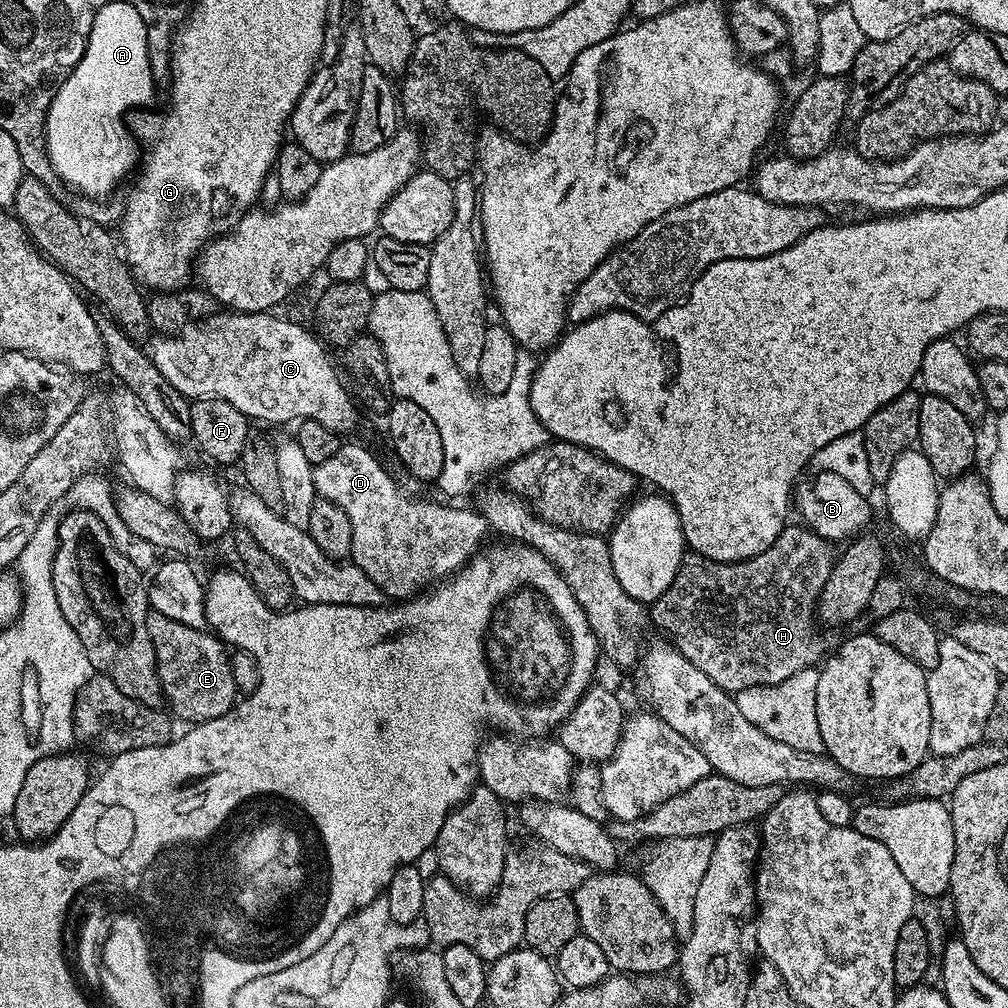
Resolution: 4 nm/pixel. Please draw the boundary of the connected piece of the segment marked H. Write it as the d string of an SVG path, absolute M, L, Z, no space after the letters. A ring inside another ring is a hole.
M785 526L762 554L734 564L720 564L689 551L678 566L678 574L674 574L674 582L650 605L650 620L652 616L653 622L668 635L667 643L694 662L723 692L735 694L754 686L786 682L786 678L819 665L829 651L816 620L820 595L834 563L833 545L807 526L792 527Z

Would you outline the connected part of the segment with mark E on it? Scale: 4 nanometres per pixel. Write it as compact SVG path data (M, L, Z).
M149 611L146 618L146 630L156 655L156 669L160 679L160 691L163 699L172 703L171 711L184 720L192 720L193 725L213 720L226 714L237 703L238 693L229 649L219 635L204 628L182 626L166 614Z

